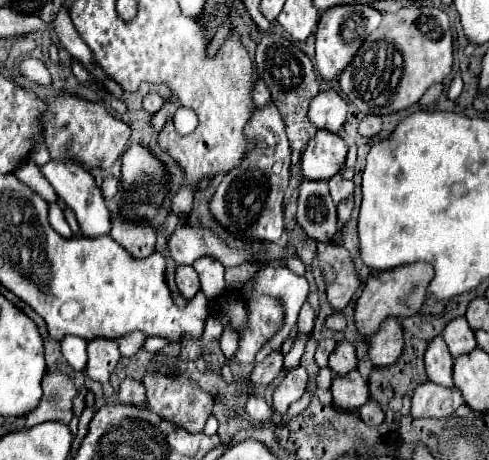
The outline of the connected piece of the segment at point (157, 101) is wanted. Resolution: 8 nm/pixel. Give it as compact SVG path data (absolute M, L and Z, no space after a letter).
M148 94L148 96L144 98L144 110L146 110L148 114L160 112L162 106L164 106L164 98L162 98L160 94Z

